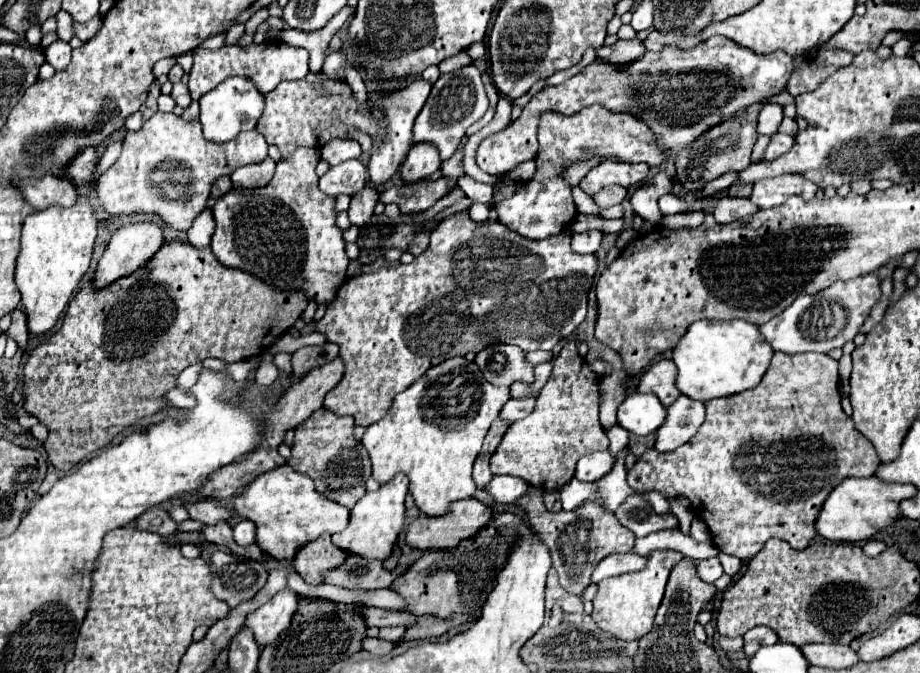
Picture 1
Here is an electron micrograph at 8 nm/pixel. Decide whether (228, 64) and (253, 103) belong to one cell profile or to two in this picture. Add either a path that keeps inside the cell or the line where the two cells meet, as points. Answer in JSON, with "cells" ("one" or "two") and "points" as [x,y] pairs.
{"cells":"two","points":[[198,100],[204,94],[218,87],[219,83],[232,76],[244,76],[244,78],[252,79],[252,82],[256,83],[259,91],[265,95]]}

